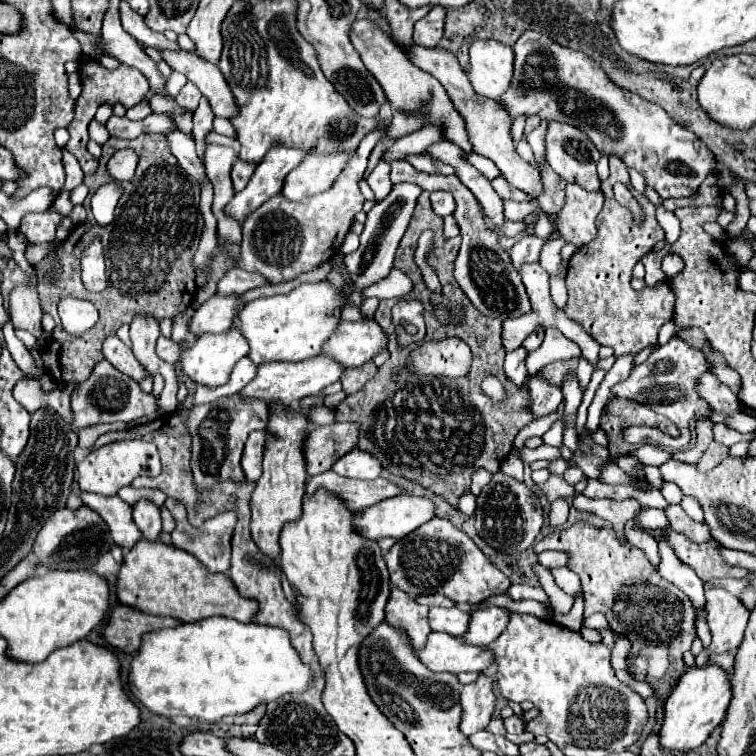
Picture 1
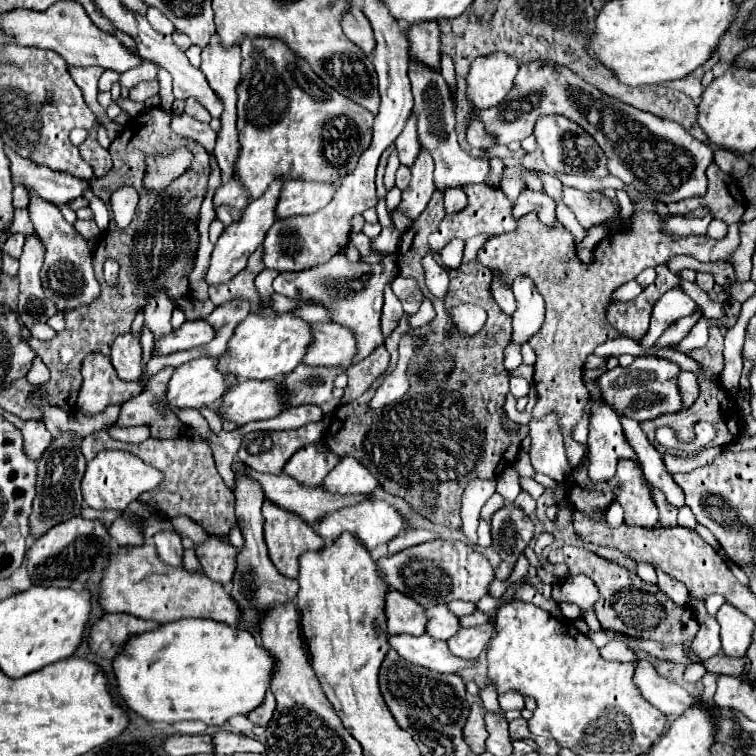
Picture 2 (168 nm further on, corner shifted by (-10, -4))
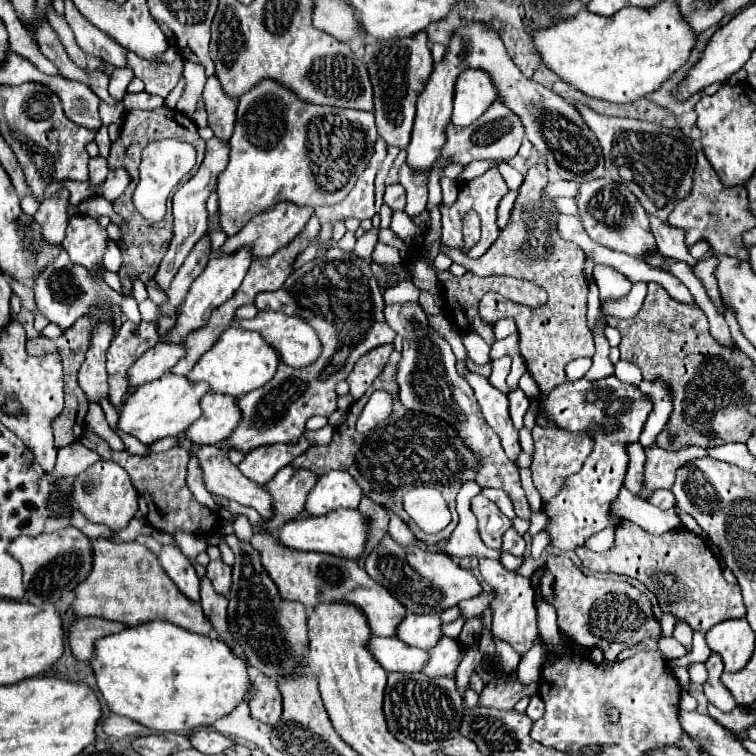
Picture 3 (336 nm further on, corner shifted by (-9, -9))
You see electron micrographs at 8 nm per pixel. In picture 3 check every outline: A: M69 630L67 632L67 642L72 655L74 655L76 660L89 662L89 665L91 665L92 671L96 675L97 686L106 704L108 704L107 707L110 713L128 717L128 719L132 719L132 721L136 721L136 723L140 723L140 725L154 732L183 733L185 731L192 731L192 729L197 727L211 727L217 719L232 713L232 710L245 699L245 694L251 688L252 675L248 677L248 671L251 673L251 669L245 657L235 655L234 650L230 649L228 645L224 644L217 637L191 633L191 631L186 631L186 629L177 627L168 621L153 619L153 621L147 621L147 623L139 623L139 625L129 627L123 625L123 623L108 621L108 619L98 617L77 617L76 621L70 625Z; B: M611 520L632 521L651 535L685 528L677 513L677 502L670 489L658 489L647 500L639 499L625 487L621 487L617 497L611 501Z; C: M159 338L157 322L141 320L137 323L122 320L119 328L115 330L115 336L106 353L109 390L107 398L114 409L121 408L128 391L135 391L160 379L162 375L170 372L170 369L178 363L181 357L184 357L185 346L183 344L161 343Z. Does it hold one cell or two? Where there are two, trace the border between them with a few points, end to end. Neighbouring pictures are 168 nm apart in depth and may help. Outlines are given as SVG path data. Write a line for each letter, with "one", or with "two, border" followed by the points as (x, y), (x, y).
A: two, border (127, 626), (117, 632), (101, 636), (93, 644), (93, 654), (89, 662)
B: two, border (647, 501), (662, 509), (676, 507)
C: two, border (159, 342), (148, 348), (126, 370), (126, 388), (128, 390)

